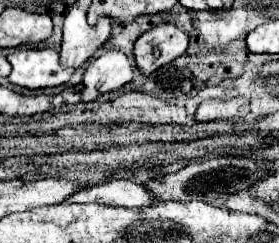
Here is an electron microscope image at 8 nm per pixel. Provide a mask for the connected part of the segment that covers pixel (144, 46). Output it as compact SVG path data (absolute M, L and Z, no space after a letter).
M159 24L145 32L133 48L135 64L145 74L151 76L161 66L183 56L189 44L189 36L175 24Z

